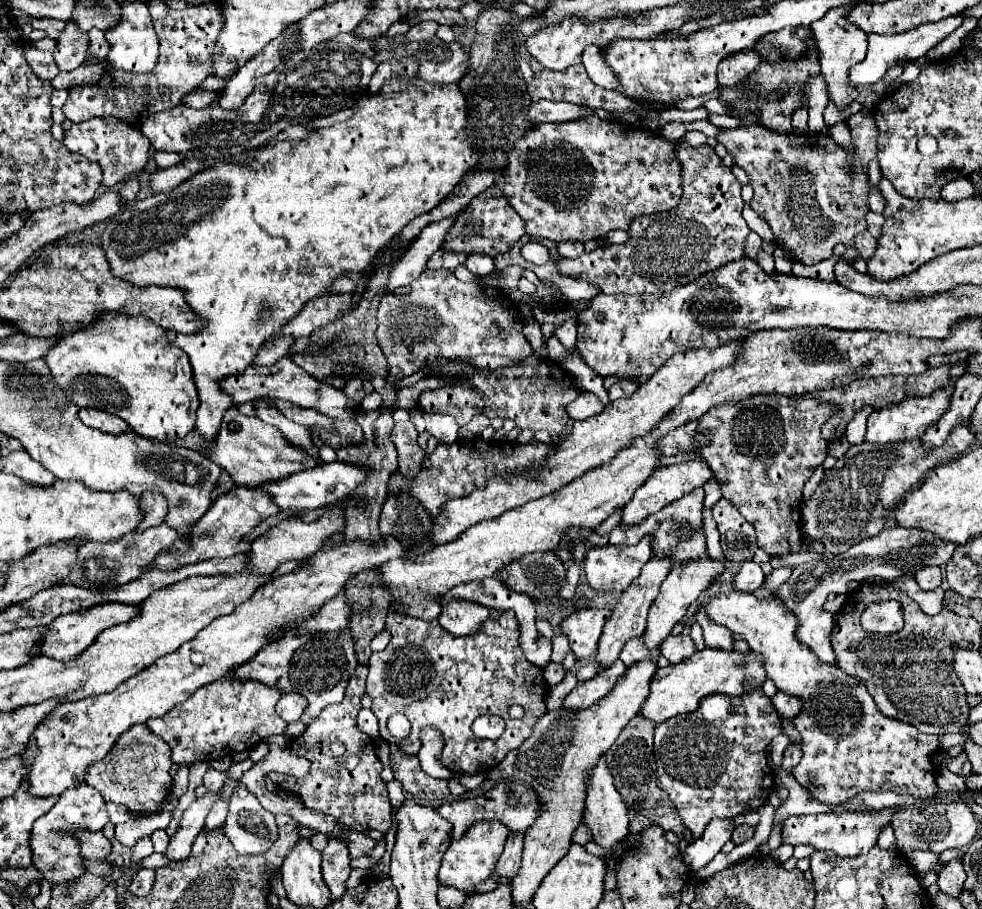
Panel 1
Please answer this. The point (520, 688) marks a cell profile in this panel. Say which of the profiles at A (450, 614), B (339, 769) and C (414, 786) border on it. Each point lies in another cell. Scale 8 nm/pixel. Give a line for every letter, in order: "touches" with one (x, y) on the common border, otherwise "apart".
A: touches (463, 635)
B: touches (366, 678)
C: touches (407, 753)

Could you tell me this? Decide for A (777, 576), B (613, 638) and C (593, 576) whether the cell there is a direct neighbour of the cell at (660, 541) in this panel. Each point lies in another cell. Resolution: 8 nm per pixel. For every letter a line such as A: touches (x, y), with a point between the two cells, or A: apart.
A: apart
B: touches (664, 557)
C: touches (626, 544)

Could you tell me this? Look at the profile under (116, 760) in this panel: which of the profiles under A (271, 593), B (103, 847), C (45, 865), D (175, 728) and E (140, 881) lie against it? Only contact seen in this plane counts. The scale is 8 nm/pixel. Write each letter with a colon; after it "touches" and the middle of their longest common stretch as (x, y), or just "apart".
A: touches (111, 748)
B: apart
C: touches (96, 790)
D: touches (162, 739)
E: apart

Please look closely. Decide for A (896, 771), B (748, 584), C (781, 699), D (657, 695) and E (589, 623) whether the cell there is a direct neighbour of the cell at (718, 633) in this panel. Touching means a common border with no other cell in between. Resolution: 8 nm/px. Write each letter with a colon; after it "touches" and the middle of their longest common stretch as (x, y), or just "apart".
A: touches (715, 621)
B: apart
C: apart
D: touches (718, 647)
E: apart

